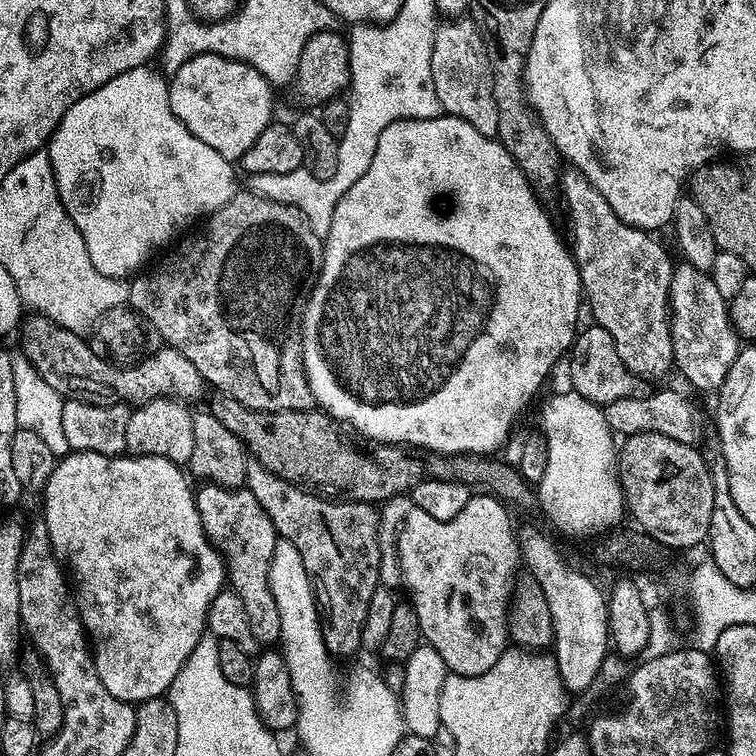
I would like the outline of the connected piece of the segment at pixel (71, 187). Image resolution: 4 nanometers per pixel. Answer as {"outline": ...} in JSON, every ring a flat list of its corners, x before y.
{"outline":[[152,66,131,68,114,78,110,78,110,82,98,86,98,90,78,98,78,102,74,102,70,106,70,110,66,110,66,114,60,120,60,125,52,131,52,139,46,145,62,206,68,217,74,222,74,226,78,226,78,230,86,242,86,250,90,250,90,260,94,262,94,266,98,266,98,270,102,270,102,274,107,276,131,277,133,273,143,269,149,263,148,255,155,248,160,248,163,244,168,243,171,245,185,231,183,228,187,224,192,224,196,219,199,221,201,218,217,212,222,205,230,202,238,191,236,172,232,169,235,168,233,161,224,158,218,150,214,150,214,146,208,146,206,142,202,142,202,138,196,138,187,126,176,117,174,110,170,110,168,80,159,71,157,72,152,69]]}

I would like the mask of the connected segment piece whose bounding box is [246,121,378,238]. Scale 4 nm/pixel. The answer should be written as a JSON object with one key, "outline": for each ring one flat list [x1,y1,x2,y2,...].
{"outline":[[352,121,347,124,346,132,344,136,339,137,339,141,338,170,334,170,334,174,330,174,328,180,318,178,302,166,290,174,249,175,247,191,255,192,257,196,265,196,268,200,294,205,313,226,314,234,321,238,328,236,338,202,346,194,346,190,350,190,350,186,354,186,354,182,358,182,358,178,362,178,362,174,370,170,370,158,374,158,374,150,378,146,376,132,352,132]]}

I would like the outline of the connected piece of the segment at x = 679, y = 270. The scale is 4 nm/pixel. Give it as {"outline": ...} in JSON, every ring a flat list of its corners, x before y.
{"outline":[[688,261,675,265,669,296,673,363,700,390,719,389,740,349,740,337,728,314,728,302,714,285,711,273]]}

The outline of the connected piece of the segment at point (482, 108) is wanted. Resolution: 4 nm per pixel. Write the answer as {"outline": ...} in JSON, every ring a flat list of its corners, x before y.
{"outline":[[452,18,437,27,430,70,434,74,434,90,438,90,438,102,447,115,470,122,480,136,498,137,498,105,494,102,488,46,475,20]]}

